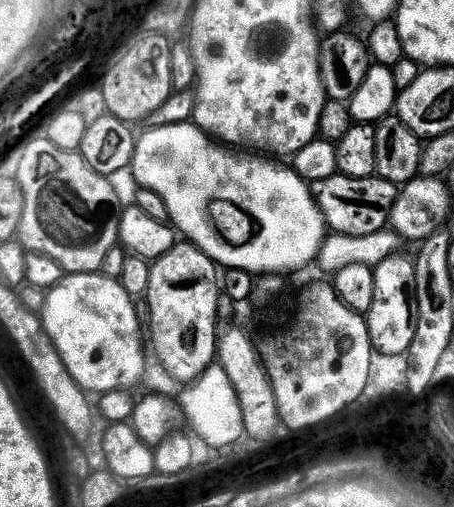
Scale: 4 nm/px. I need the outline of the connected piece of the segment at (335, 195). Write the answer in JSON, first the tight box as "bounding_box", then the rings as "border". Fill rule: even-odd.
{"bounding_box":[310,172,398,236],"border":[[[339,172],[332,178],[311,183],[310,189],[320,215],[324,217],[325,227],[333,234],[346,236],[370,236],[385,229],[389,225],[398,193],[394,183],[381,178],[351,178]]]}

